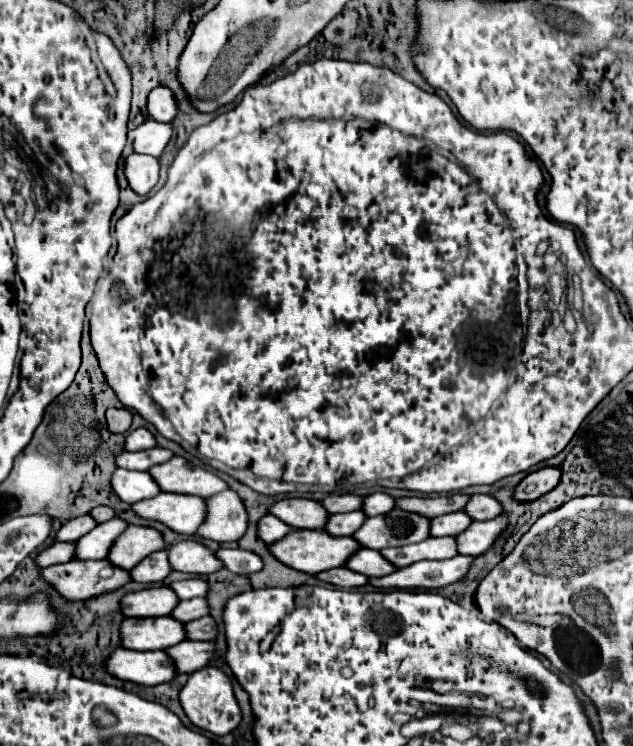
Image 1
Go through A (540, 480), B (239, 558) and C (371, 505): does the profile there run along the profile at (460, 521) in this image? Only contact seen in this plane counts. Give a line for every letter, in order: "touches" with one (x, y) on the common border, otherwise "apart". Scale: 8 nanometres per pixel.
A: apart
B: apart
C: apart

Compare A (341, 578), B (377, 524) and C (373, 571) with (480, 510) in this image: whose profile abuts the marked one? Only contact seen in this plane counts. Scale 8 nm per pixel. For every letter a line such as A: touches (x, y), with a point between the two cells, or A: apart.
A: apart
B: apart
C: apart

